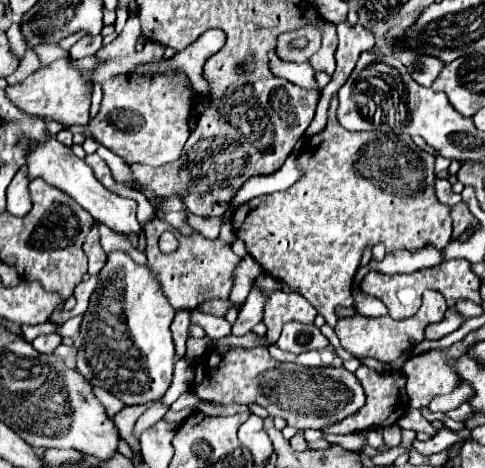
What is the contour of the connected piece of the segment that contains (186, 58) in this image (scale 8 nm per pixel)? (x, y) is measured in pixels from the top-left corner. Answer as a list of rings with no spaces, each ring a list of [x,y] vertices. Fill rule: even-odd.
[[[209,30],[205,32],[199,40],[195,40],[191,46],[187,46],[185,50],[181,50],[177,56],[173,56],[171,60],[159,62],[155,64],[153,72],[165,72],[165,70],[185,70],[191,86],[195,90],[207,90],[209,84],[203,78],[203,62],[207,62],[207,58],[211,58],[213,54],[217,54],[217,50],[221,50],[225,44],[225,34],[223,30]]]

